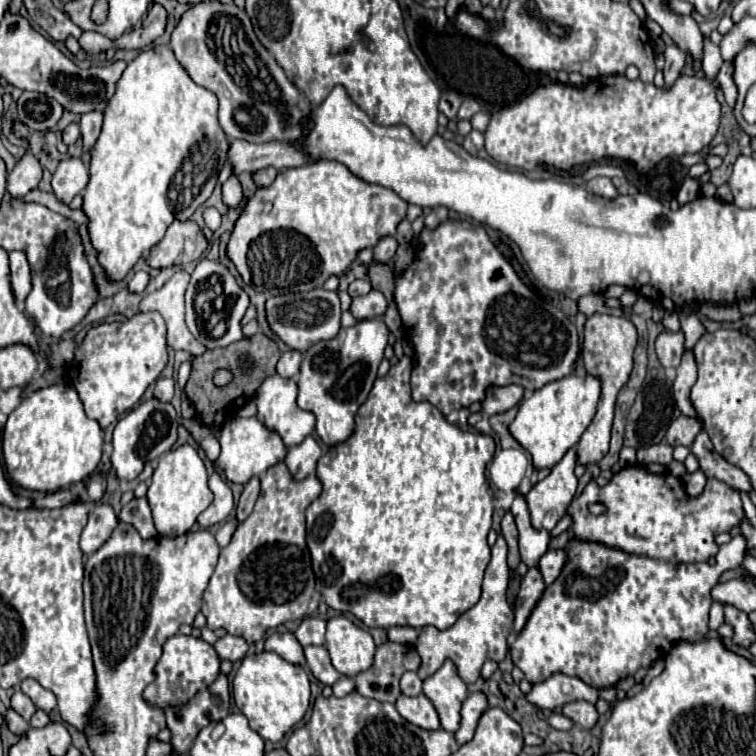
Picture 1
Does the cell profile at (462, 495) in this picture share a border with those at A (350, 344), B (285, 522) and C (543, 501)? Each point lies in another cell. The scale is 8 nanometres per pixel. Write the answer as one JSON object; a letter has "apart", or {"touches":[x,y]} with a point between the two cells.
{"A":{"touches":[355,415]},"B":{"touches":[305,538]},"C":"apart"}

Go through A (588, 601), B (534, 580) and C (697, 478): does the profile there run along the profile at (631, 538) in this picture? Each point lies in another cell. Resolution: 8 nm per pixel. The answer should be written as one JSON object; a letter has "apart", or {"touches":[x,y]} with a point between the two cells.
{"A":{"touches":[635,554]},"B":"apart","C":{"touches":[687,491]}}

